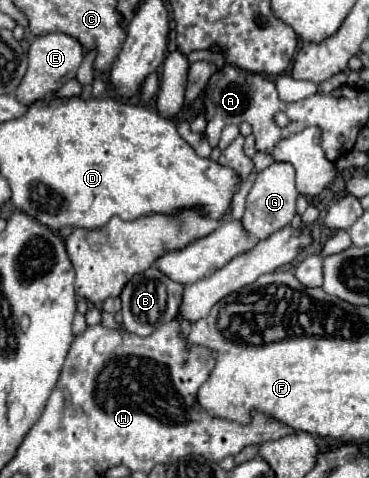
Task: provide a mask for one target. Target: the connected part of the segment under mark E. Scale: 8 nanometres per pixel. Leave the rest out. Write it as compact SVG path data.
M60 32L38 36L28 48L28 70L26 70L20 86L16 88L16 100L20 104L28 106L28 104L34 104L34 102L50 96L64 82L68 82L76 76L76 70L78 70L82 58L84 58L84 48L72 36L60 34Z

